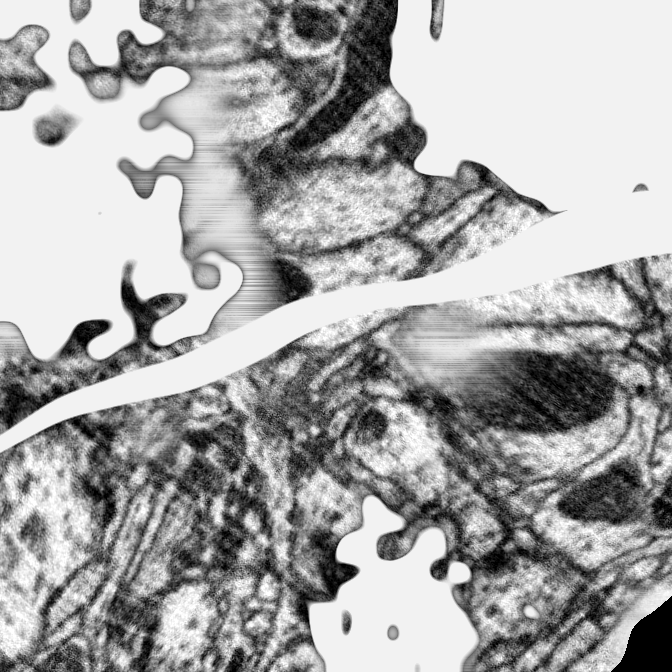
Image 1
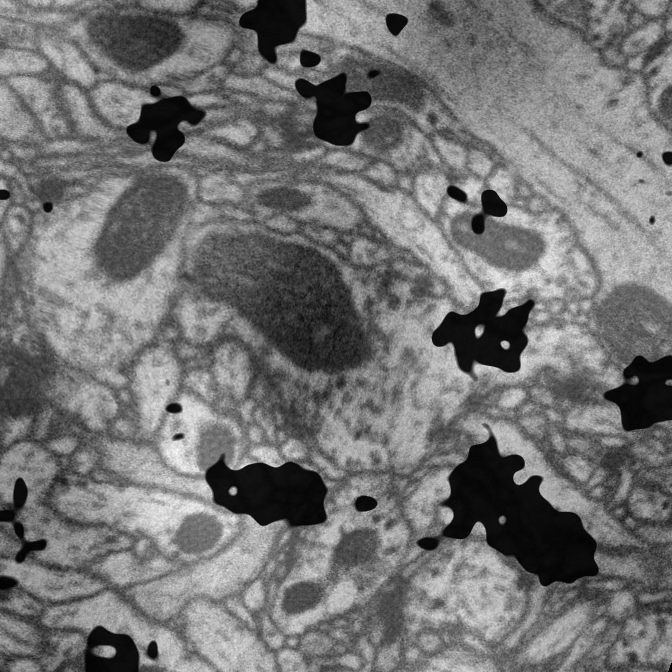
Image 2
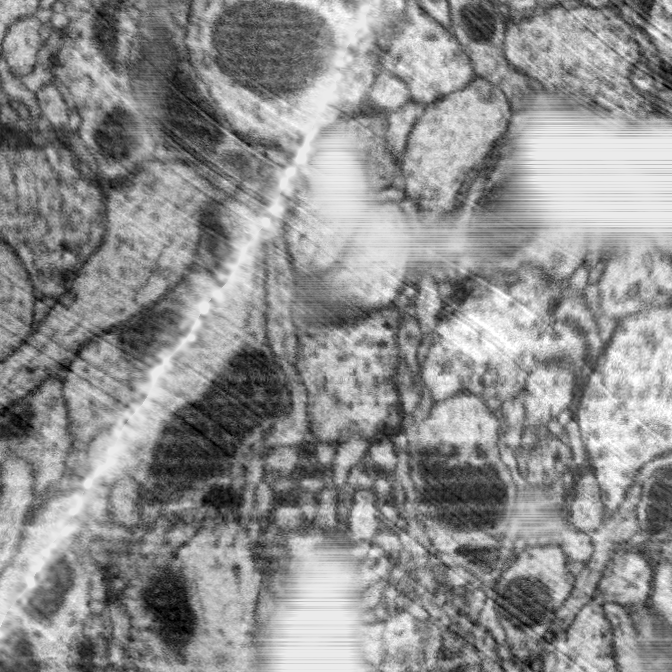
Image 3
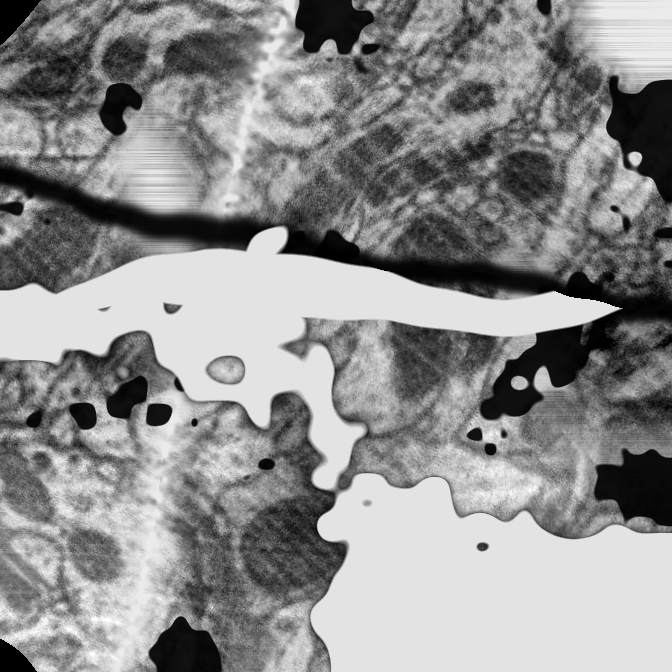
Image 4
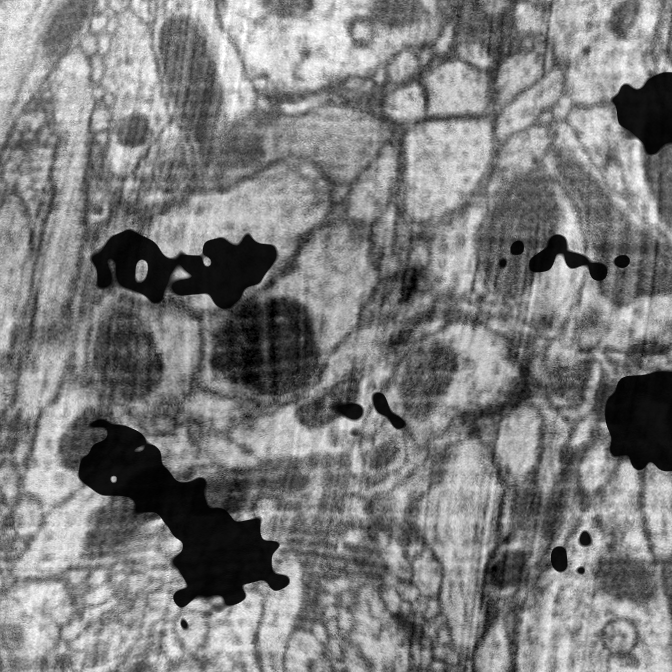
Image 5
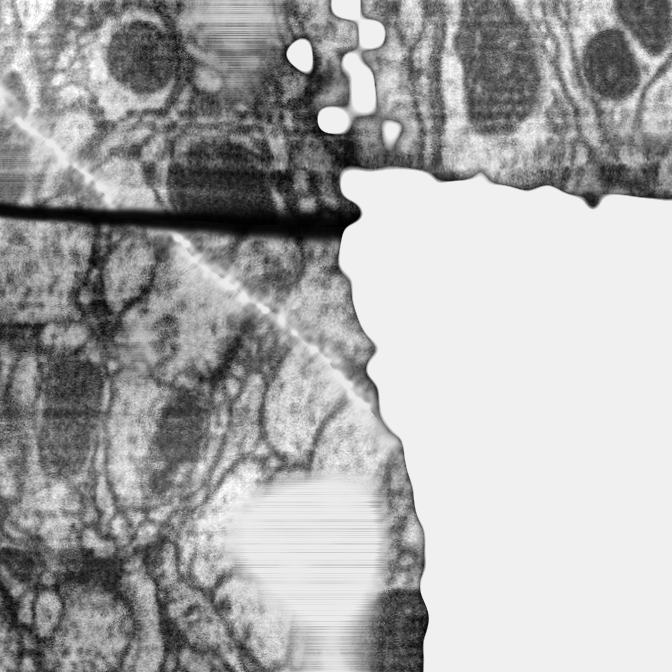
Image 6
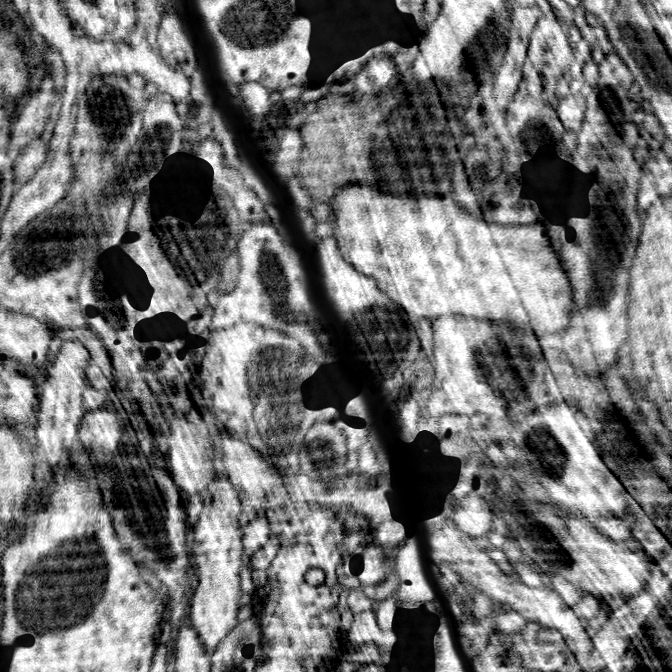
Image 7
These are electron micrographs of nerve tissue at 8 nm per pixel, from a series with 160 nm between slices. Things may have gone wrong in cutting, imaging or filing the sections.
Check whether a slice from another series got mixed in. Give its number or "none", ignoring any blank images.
2

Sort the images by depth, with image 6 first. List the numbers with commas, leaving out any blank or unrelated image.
6, 3, 1, 5, 7, 4

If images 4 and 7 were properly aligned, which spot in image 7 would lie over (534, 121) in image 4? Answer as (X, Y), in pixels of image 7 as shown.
(353, 596)

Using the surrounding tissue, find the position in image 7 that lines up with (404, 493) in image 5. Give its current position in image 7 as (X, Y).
(285, 485)

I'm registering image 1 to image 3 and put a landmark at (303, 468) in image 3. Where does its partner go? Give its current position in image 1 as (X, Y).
(212, 421)

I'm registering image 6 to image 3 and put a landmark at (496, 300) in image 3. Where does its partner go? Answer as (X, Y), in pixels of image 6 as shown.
(197, 341)

